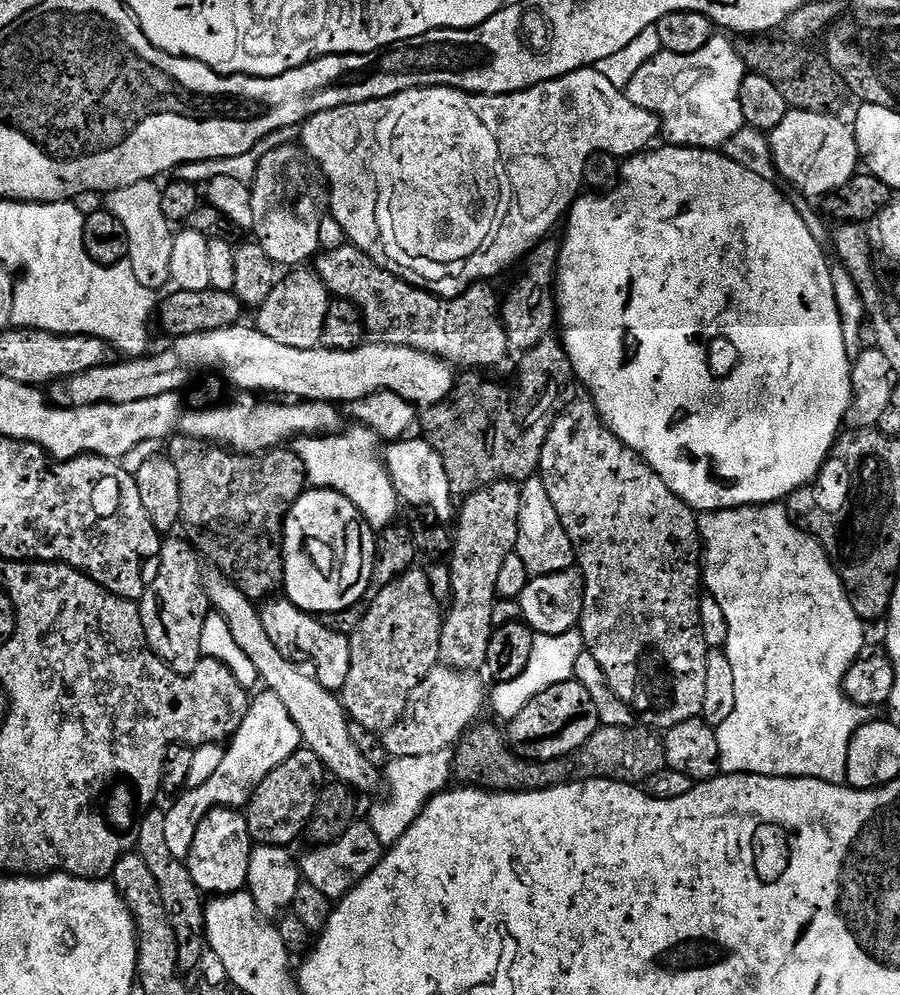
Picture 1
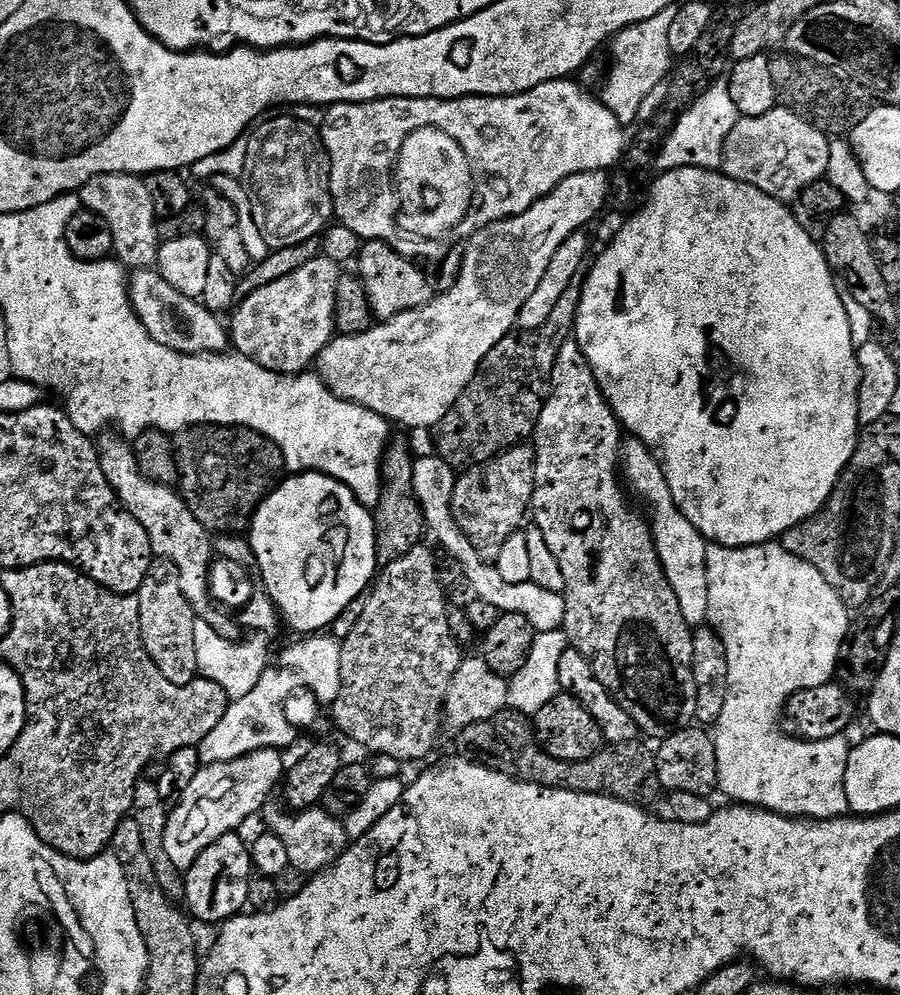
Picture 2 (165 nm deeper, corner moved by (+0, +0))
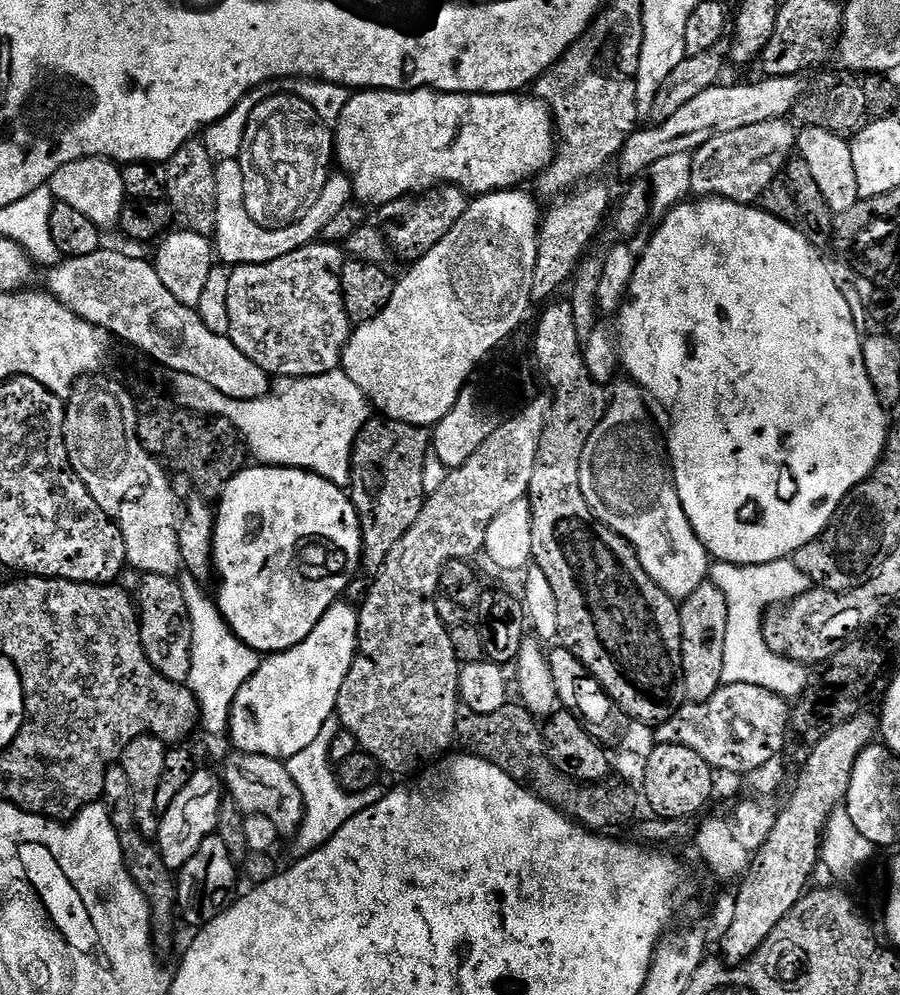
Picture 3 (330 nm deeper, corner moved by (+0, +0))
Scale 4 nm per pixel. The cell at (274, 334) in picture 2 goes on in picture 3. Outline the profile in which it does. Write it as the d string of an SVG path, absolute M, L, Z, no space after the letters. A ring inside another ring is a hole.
M309 242L298 250L274 262L265 264L238 264L230 274L230 330L228 339L257 364L269 377L317 376L337 371L344 358L344 348L354 325L348 319L342 292L342 272L346 252L341 245L327 242Z

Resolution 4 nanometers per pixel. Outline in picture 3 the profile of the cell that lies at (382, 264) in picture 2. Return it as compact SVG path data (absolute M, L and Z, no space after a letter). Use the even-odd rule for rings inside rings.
M440 186L419 198L395 200L389 204L379 205L378 212L384 219L383 231L388 237L389 245L400 256L405 256L408 262L415 262L425 256L435 244L466 214L470 203L469 193L459 186Z

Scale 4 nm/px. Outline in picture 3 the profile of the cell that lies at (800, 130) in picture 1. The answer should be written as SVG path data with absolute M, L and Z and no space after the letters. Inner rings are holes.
M787 119L754 122L754 126L742 126L742 130L730 130L730 134L718 134L701 148L691 153L692 190L696 198L721 196L739 204L755 205L761 194L787 169L798 148L798 132L788 125Z

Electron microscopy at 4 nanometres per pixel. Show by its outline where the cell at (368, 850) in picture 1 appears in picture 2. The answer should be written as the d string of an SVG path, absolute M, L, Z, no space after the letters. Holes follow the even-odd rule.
M274 802L266 803L262 809L262 817L264 816L265 822L268 823L267 831L282 838L282 846L286 846L286 855L290 857L291 867L305 874L319 874L334 862L338 862L338 858L350 843L343 819L337 818L320 806L293 812L285 810L280 804L279 806Z

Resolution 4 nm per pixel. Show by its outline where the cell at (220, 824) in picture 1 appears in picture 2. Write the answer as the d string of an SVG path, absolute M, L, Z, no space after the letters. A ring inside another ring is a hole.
M227 832L218 838L218 842L206 846L206 850L202 850L202 854L198 854L195 862L186 869L183 903L188 904L187 911L202 923L219 926L248 908L248 887L253 875L249 841L244 841L236 832Z

